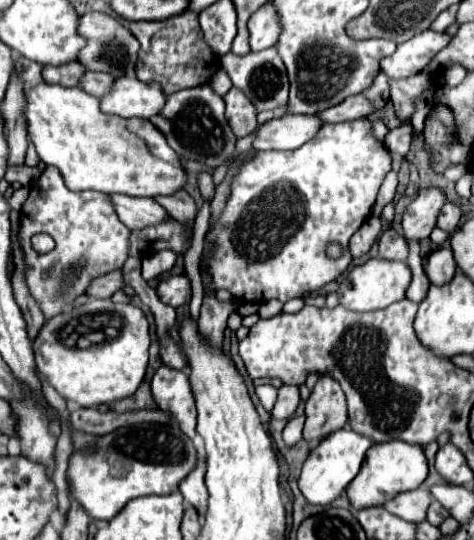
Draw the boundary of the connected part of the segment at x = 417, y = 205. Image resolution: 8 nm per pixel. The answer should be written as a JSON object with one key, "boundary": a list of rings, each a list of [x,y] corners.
{"boundary":[[[426,187],[418,191],[418,197],[406,207],[404,213],[404,237],[410,239],[422,239],[432,233],[436,227],[438,213],[442,205],[446,203],[446,193],[440,187]]]}

